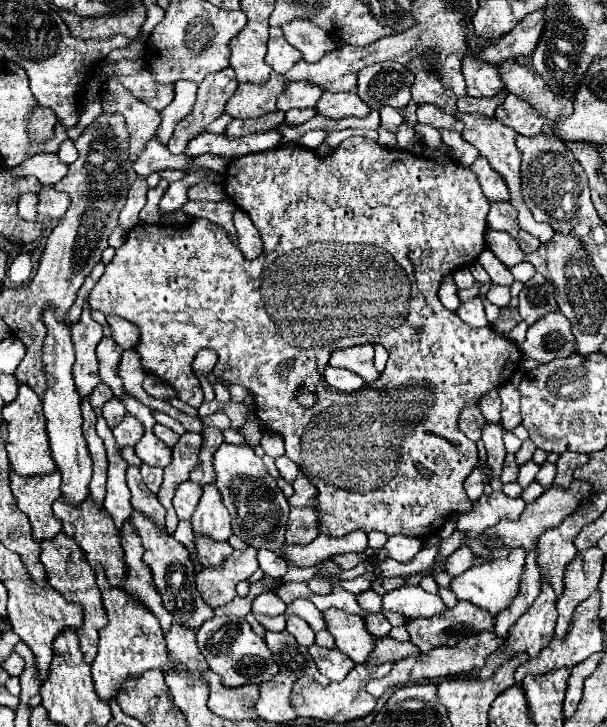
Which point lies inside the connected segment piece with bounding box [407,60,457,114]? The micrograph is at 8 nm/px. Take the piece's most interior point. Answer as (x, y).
(426, 89)

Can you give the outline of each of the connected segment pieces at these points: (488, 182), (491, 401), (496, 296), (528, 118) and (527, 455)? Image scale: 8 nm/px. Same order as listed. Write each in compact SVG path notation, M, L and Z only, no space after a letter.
M479 156L479 160L471 166L471 170L475 172L483 194L487 196L489 202L507 202L509 200L509 190L505 180L487 164L485 158Z
M489 390L481 402L479 402L479 408L481 408L481 414L487 418L487 422L491 424L499 424L501 420L501 400L499 400L499 394L497 390Z
M491 284L489 292L487 292L487 300L491 300L497 306L507 306L511 300L509 288L507 286L499 286L499 284Z
M507 94L505 102L497 108L495 116L499 120L505 120L509 128L513 128L521 136L537 136L541 134L543 118L523 100L519 100L515 94Z
M525 440L525 442L523 442L523 446L519 448L519 452L515 454L517 464L525 464L525 462L529 462L529 460L531 460L531 456L533 456L533 452L535 452L535 444L533 444L531 440Z

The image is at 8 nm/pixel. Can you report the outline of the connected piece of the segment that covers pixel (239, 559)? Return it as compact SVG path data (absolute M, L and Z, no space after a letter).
M235 550L223 566L217 568L203 568L197 574L197 590L203 596L203 600L211 606L223 606L235 598L235 586L241 580L251 578L251 574L259 568L257 562L257 550Z

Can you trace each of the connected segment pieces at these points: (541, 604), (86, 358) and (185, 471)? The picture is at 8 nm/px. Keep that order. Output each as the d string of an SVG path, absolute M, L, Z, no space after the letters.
M545 580L541 582L541 592L537 596L537 600L533 602L533 606L529 608L529 612L525 612L525 616L521 616L513 628L509 630L509 636L503 640L501 648L497 648L497 652L493 652L493 656L489 656L489 660L485 662L485 668L481 668L481 678L489 678L499 664L503 664L505 660L513 658L515 654L519 652L527 652L529 658L537 658L541 648L545 648L553 636L555 636L555 620L557 620L557 610L555 610L555 604L557 604L557 594L553 592L553 588L549 584L545 584Z
M85 302L79 322L71 324L71 338L75 344L73 378L77 384L77 392L83 398L85 394L91 394L93 388L101 382L99 372L97 372L99 366L97 366L95 348L99 340L103 338L103 326L91 318L91 308L87 302Z
M187 432L179 438L179 442L173 446L173 462L165 468L165 476L163 476L163 484L161 484L157 498L163 508L167 510L167 534L173 534L179 520L175 516L175 510L173 510L173 496L175 496L175 490L181 482L189 480L189 474L191 470L195 468L197 460L199 460L199 450L201 450L201 434L193 434L193 432Z

